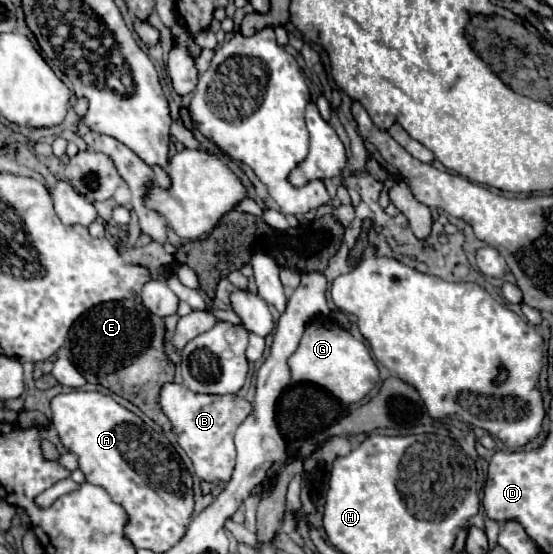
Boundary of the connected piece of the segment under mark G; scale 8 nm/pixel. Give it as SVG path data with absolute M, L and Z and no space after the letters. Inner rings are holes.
M324 322L308 324L300 340L298 350L288 358L288 366L294 382L312 382L330 390L342 404L352 404L362 400L378 382L378 368L364 346L350 332L332 322L328 328Z

